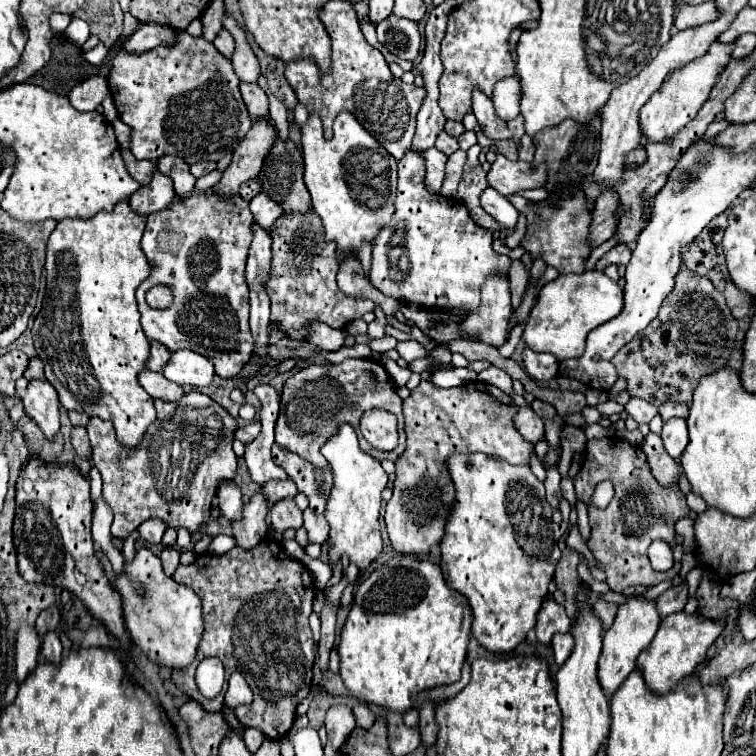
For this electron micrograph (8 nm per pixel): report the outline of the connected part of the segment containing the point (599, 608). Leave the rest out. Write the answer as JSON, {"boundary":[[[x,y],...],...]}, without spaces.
{"boundary":[[[599,600],[599,602],[595,602],[595,614],[601,618],[601,622],[603,622],[603,628],[605,630],[609,630],[611,628],[611,624],[613,624],[613,620],[615,620],[615,612],[617,612],[617,604],[611,604],[611,602],[603,602],[603,600]]]}

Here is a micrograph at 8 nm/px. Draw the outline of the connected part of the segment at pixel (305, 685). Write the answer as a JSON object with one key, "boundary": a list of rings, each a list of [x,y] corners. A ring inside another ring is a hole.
{"boundary":[[[265,540],[249,552],[229,550],[227,554],[221,554],[221,556],[205,552],[197,556],[193,564],[179,566],[171,578],[183,586],[189,586],[201,598],[201,606],[205,612],[205,632],[201,636],[201,648],[197,650],[193,664],[189,664],[185,672],[177,670],[171,674],[177,688],[191,700],[199,702],[207,712],[219,712],[223,706],[225,690],[213,700],[207,700],[199,694],[199,688],[195,684],[195,664],[201,662],[203,658],[217,656],[225,666],[225,678],[229,678],[229,674],[233,672],[241,672],[249,688],[253,690],[251,706],[235,708],[237,720],[245,728],[259,728],[271,740],[285,738],[289,728],[293,726],[297,706],[301,704],[301,700],[307,698],[311,690],[311,678],[313,678],[315,644],[309,628],[309,614],[315,598],[315,584],[309,570],[299,560],[289,558],[277,542]]]}

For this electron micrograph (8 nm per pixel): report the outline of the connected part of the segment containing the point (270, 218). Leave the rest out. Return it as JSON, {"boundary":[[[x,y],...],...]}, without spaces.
{"boundary":[[[257,194],[251,200],[251,212],[253,212],[257,224],[261,224],[265,230],[269,230],[271,224],[283,214],[283,208],[269,194]]]}

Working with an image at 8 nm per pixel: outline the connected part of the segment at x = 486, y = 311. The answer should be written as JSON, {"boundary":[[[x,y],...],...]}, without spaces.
{"boundary":[[[489,276],[481,286],[481,308],[459,322],[463,332],[479,334],[479,340],[501,348],[505,344],[507,322],[511,316],[509,280],[505,276]]]}

